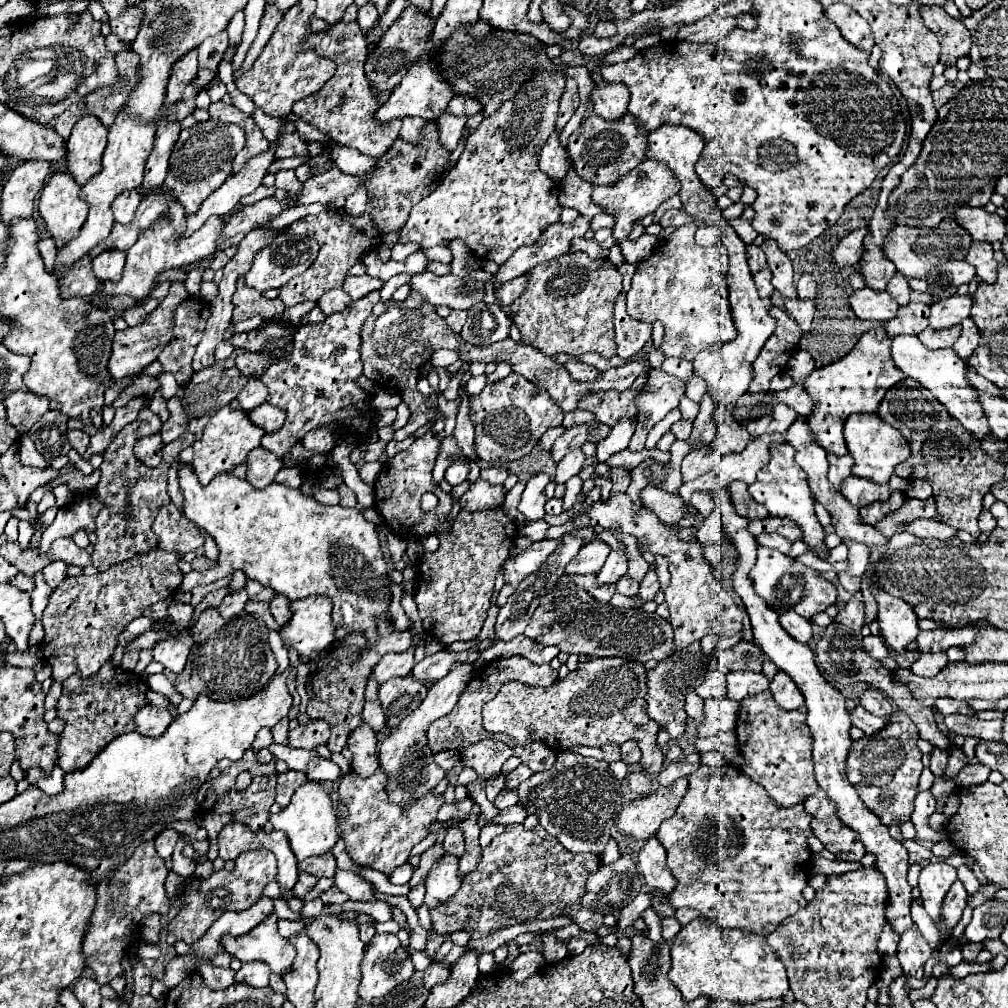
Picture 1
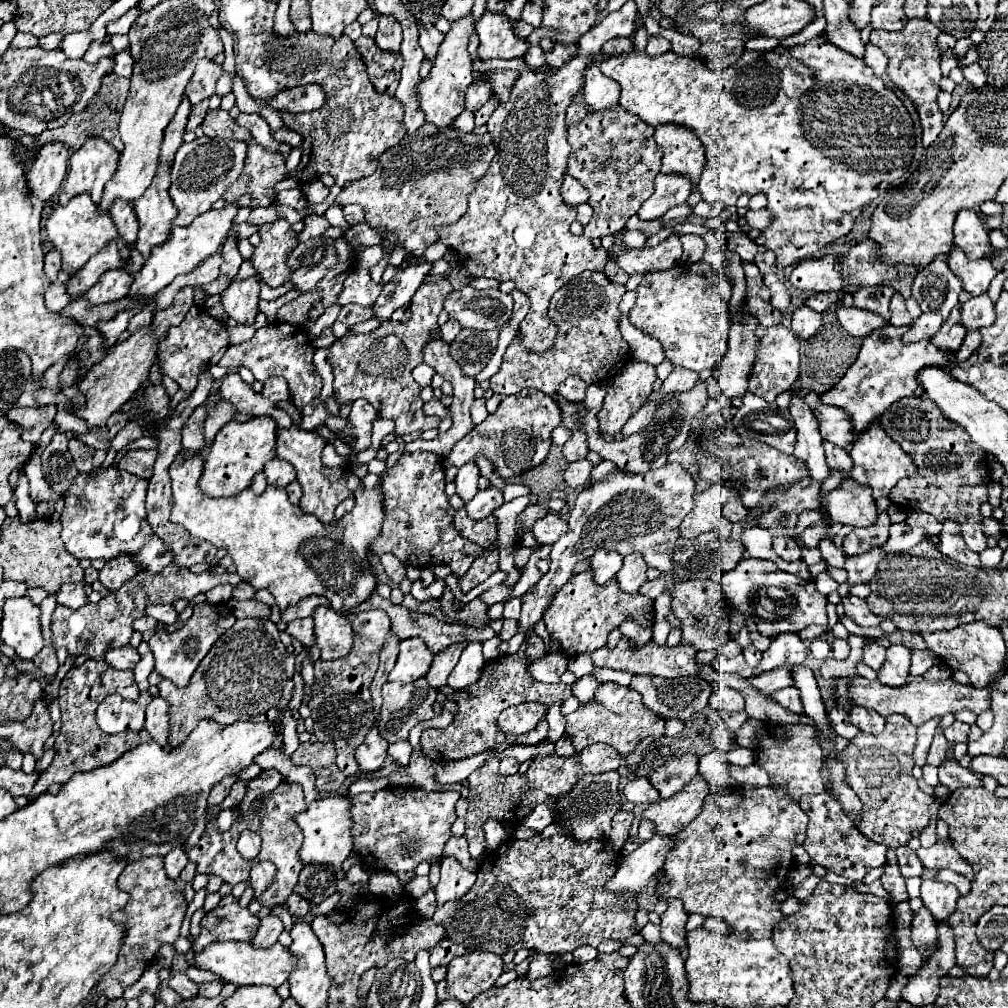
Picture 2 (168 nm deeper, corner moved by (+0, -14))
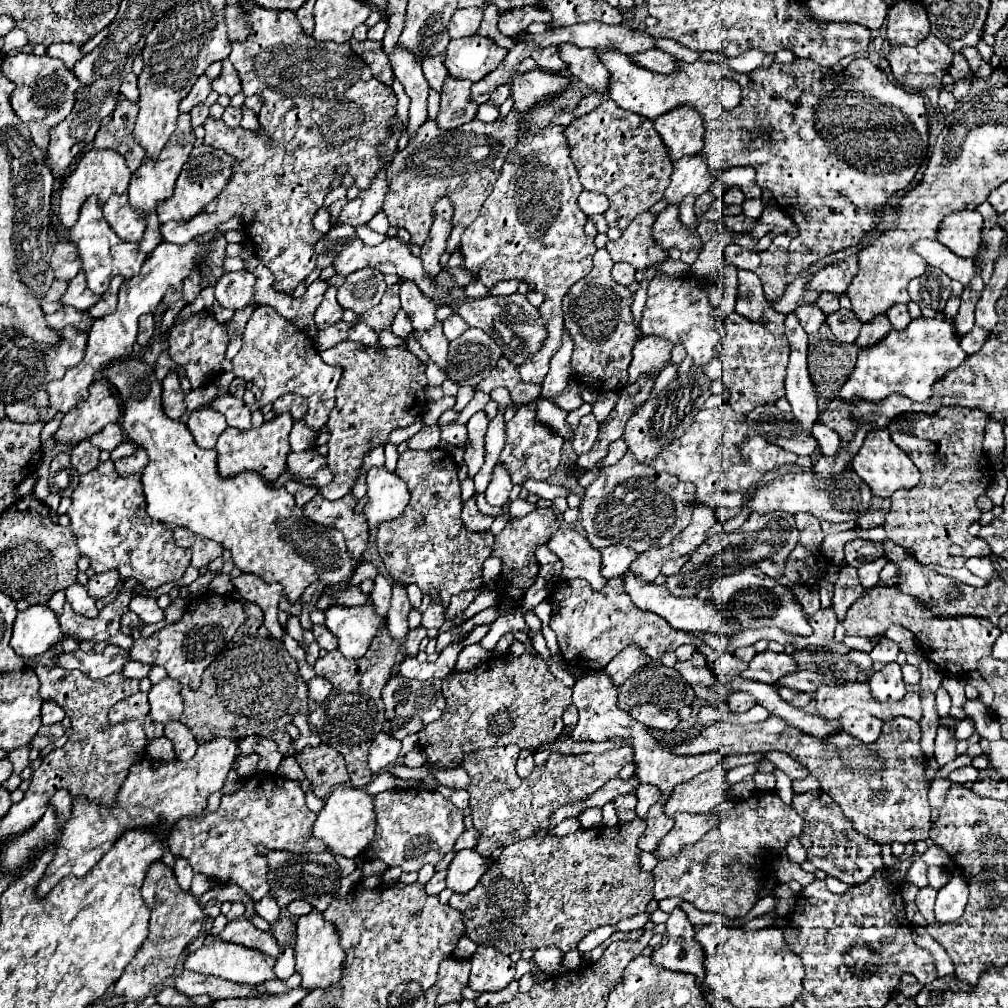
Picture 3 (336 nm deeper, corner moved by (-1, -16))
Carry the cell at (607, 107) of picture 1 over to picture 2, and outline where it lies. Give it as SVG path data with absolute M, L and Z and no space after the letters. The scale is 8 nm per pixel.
M591 64L585 70L585 84L583 84L585 102L593 112L601 112L605 108L619 104L619 84L607 78L597 64Z

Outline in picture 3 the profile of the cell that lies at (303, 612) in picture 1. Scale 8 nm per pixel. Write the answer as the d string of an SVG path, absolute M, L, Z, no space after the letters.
M374 604L358 608L332 606L324 610L324 616L326 628L338 638L336 650L340 650L344 658L360 658L382 624L382 618L374 616Z

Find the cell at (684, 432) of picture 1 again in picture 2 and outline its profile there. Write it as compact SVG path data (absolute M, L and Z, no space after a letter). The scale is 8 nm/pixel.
M697 380L697 384L687 390L687 392L677 392L673 394L673 400L669 402L663 402L657 410L655 410L655 422L651 422L647 428L643 428L641 432L637 434L631 434L631 436L623 436L621 440L613 440L613 442L605 442L601 438L601 432L597 430L597 412L602 409L604 398L607 394L606 386L602 383L591 384L586 391L585 400L583 404L587 406L587 416L583 418L583 430L587 432L587 442L589 442L589 448L593 452L597 452L601 458L607 458L611 462L615 462L617 468L623 468L627 472L633 472L633 474L643 474L647 470L653 470L653 468L661 468L665 466L667 462L667 456L669 452L681 448L689 436L689 430L691 430L691 420L697 412L703 410L703 406L707 404L707 386L705 382Z

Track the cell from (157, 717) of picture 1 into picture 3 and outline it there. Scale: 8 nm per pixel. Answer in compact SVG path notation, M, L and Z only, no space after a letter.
M164 678L162 682L154 684L148 692L150 700L150 718L156 724L168 724L180 720L182 716L182 696L180 684L176 680Z

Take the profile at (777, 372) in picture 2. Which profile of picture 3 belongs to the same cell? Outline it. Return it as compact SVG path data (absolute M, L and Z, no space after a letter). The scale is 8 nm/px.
M730 312L724 320L728 332L718 348L722 362L722 382L730 392L730 406L736 414L748 414L760 404L774 404L784 396L784 378L790 346L784 336L766 332L760 324L746 320L744 316Z

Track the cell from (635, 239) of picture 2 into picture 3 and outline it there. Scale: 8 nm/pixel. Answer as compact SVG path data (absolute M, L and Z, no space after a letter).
M668 206L664 212L658 214L654 226L652 226L652 238L654 242L668 250L672 246L680 248L680 250L692 250L696 246L696 250L702 248L700 238L692 236L686 226L678 220L678 206Z

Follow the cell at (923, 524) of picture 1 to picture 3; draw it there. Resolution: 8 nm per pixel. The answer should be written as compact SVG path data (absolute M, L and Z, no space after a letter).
M966 558L964 566L966 566L972 574L976 574L976 576L980 576L980 578L990 578L990 576L994 574L994 568L992 568L992 564L990 564L990 558Z

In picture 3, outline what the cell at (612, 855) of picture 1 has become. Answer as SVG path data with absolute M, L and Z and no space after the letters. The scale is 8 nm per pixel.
M634 794L618 796L614 804L616 804L616 814L620 822L632 822L636 818L636 796Z

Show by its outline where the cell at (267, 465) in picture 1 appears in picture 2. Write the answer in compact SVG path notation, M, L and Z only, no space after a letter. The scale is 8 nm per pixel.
M273 458L265 464L265 476L269 480L269 484L273 486L279 486L279 488L285 488L287 484L295 482L295 470L293 466L289 466L289 462L281 460L281 458Z

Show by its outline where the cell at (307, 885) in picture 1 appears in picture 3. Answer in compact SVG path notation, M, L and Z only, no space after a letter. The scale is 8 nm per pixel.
M294 900L294 902L290 902L286 906L286 910L292 916L304 916L304 914L310 914L312 912L312 906L308 902L304 902L304 900Z

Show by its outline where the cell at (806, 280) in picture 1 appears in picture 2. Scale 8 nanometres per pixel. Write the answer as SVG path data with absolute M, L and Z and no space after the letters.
M829 292L829 294L811 294L805 304L817 312L825 312L831 304L839 300L839 292Z

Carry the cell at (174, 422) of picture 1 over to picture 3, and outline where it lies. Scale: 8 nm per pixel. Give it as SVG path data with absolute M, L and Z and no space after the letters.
M204 406L194 410L186 424L200 448L214 448L218 436L226 428L226 418L212 406Z

